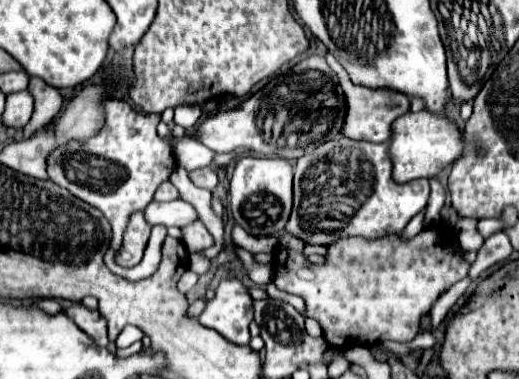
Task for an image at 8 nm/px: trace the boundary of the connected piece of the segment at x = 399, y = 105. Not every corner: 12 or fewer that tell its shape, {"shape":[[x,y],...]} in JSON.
{"shape":[[330,53],[340,76],[348,114],[344,136],[386,142],[390,124],[410,110],[408,96],[352,84]]}

